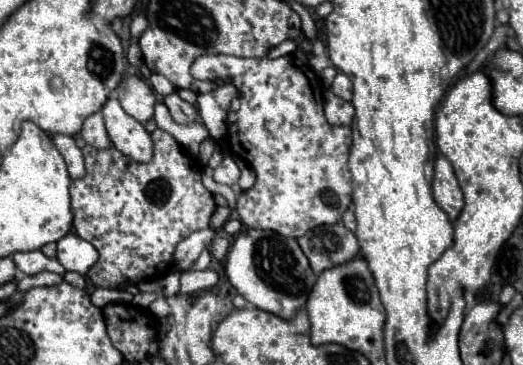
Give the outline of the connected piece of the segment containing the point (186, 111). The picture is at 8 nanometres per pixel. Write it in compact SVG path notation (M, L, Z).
M171 93L167 97L163 97L163 103L167 105L171 117L177 121L177 123L193 123L197 119L197 107L183 101L177 93Z

